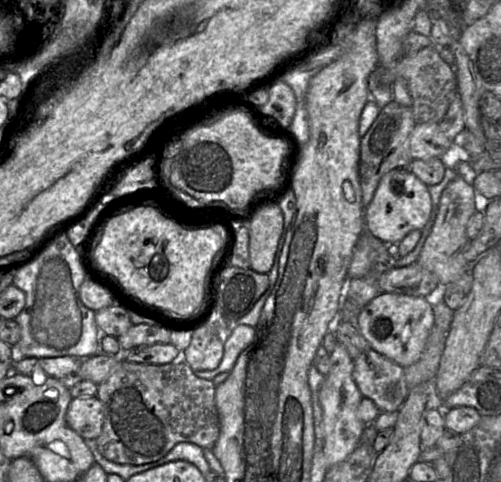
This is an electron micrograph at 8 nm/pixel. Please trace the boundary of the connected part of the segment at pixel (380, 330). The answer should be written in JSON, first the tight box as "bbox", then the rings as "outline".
{"bbox":[357,293,434,368],"outline":[[[379,293],[359,312],[357,326],[373,350],[405,368],[421,358],[434,326],[434,314],[425,298]]]}

